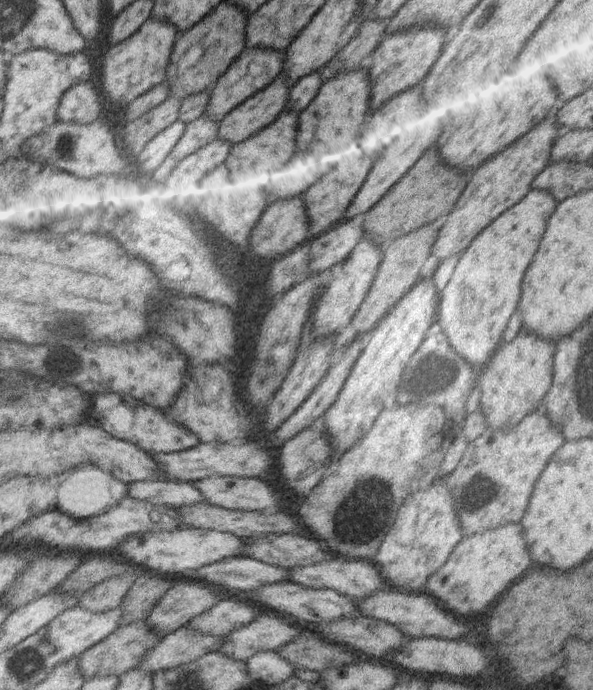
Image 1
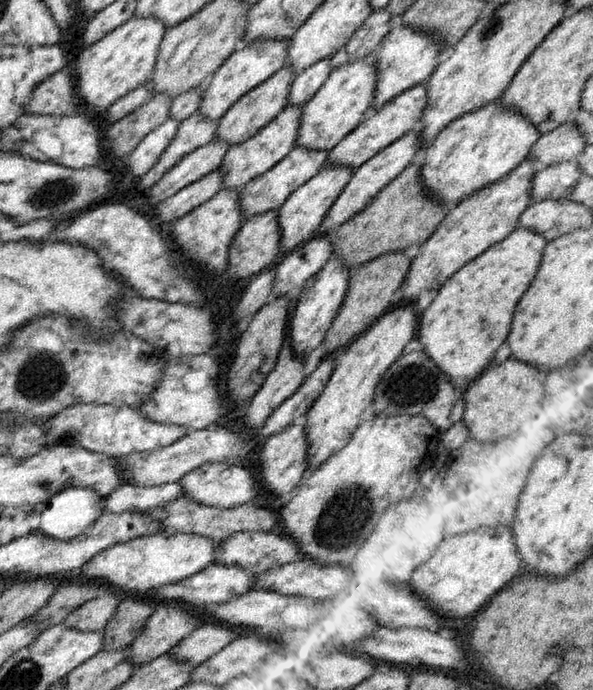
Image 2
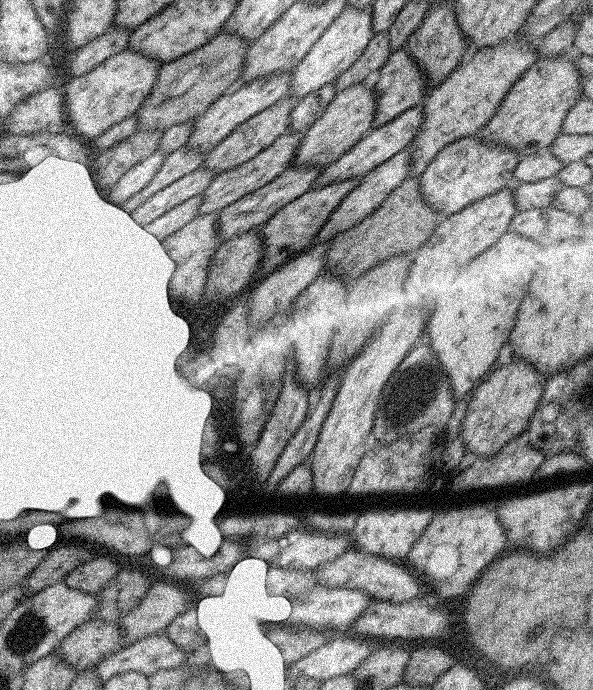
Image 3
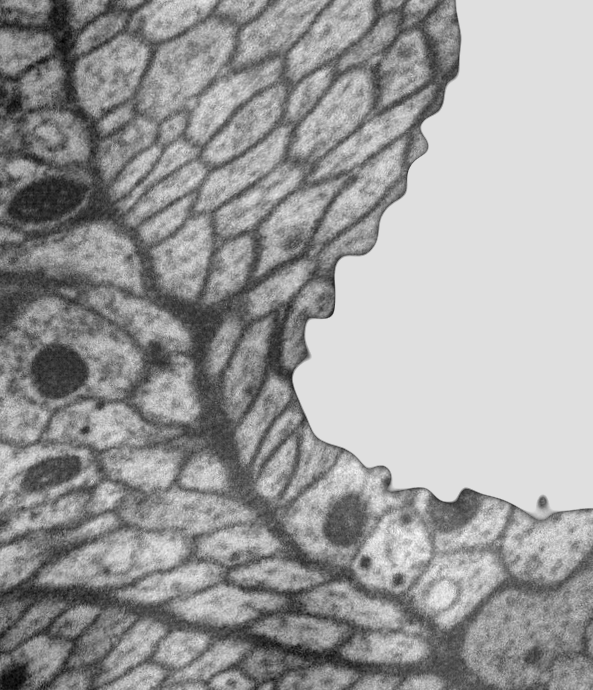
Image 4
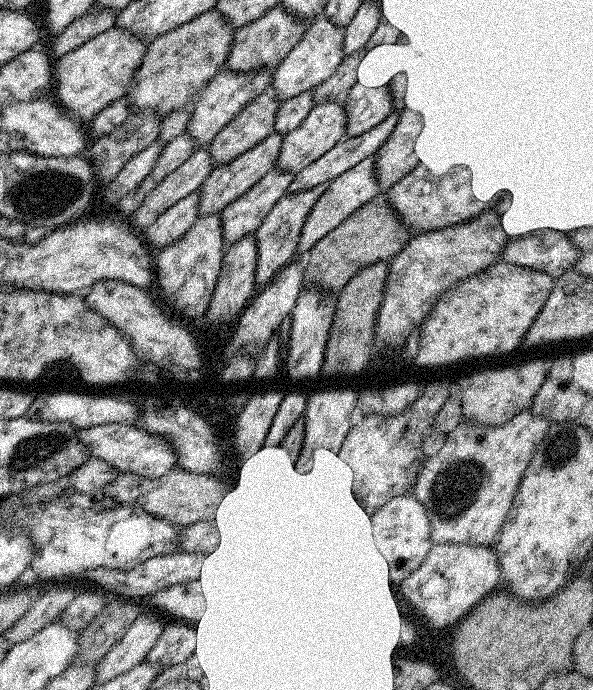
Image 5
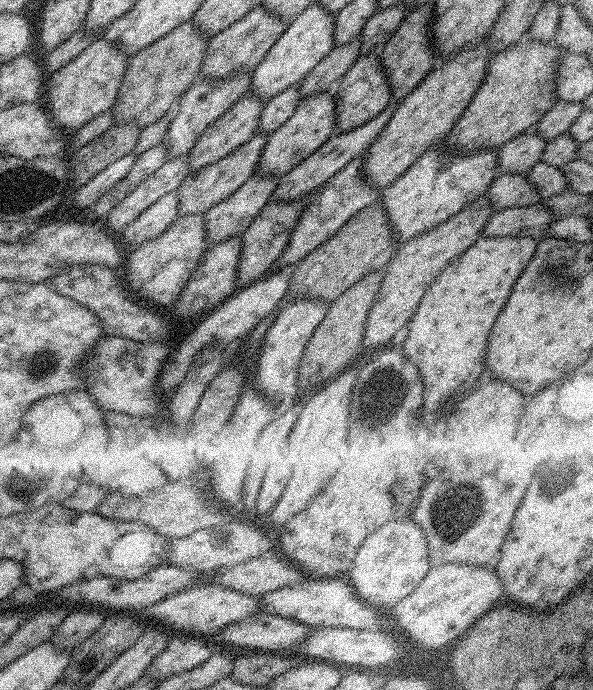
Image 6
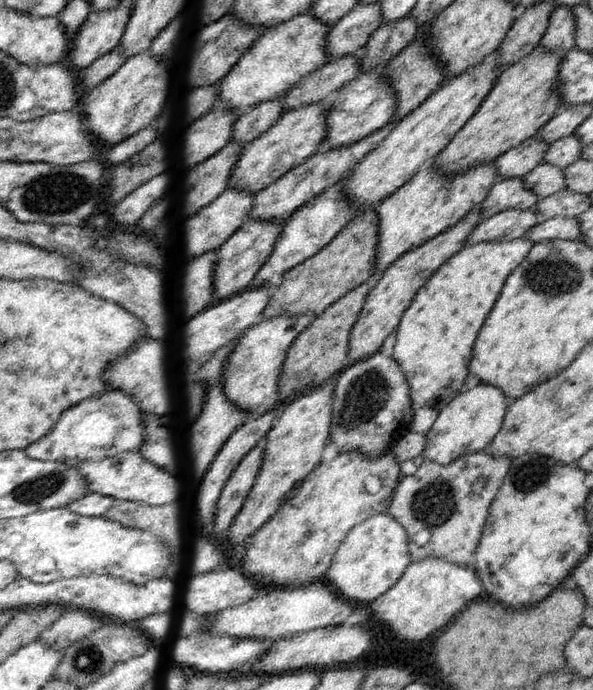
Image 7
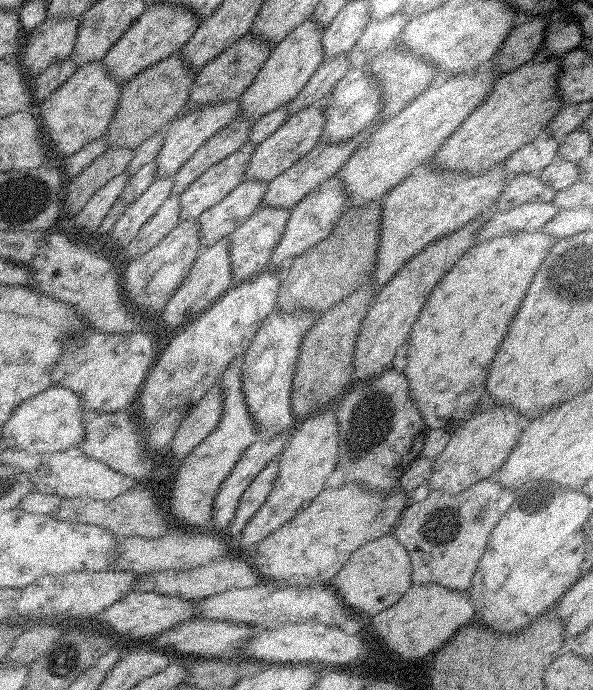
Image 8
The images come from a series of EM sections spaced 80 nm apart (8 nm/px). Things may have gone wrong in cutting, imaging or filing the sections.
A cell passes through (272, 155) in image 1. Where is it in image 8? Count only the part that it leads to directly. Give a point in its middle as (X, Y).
(216, 184)

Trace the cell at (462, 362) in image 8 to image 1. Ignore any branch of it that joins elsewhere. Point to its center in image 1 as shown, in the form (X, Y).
(486, 285)

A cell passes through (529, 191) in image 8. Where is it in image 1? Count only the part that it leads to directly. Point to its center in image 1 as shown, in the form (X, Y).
(577, 146)

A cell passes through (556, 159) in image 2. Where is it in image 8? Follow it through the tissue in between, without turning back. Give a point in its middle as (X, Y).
(532, 159)

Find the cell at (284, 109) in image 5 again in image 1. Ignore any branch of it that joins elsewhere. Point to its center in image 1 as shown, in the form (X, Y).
(307, 89)

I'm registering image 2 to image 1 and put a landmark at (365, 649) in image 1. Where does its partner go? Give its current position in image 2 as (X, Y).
(347, 637)

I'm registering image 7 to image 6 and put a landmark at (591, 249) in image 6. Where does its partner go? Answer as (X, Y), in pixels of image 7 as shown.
(587, 250)

